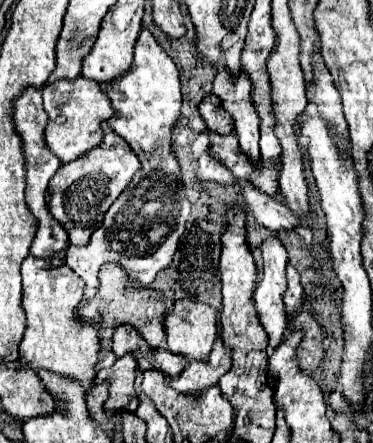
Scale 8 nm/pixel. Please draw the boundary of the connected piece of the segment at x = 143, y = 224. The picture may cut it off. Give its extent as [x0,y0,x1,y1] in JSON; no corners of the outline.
[66,28,190,292]

